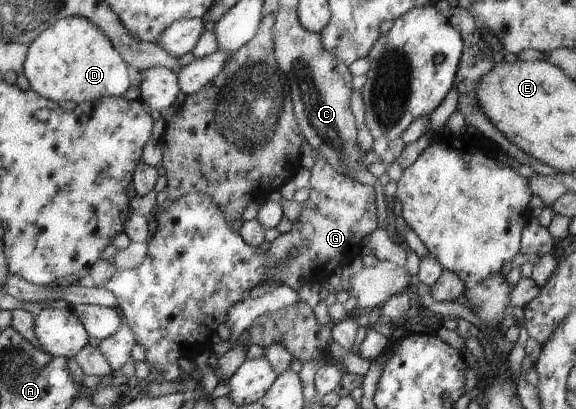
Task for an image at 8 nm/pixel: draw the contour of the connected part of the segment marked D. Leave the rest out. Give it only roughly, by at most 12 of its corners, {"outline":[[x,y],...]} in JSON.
{"outline":[[60,19],[23,75],[49,100],[121,97],[127,62],[92,21]]}

